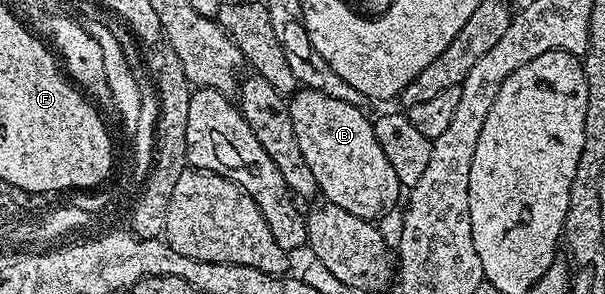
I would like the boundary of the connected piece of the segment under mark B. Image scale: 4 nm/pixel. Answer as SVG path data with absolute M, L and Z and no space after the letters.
M299 88L289 102L300 155L316 175L319 194L329 204L344 207L344 211L365 221L377 222L378 217L392 212L404 190L380 143L376 143L371 118L366 118L359 106L311 89Z

